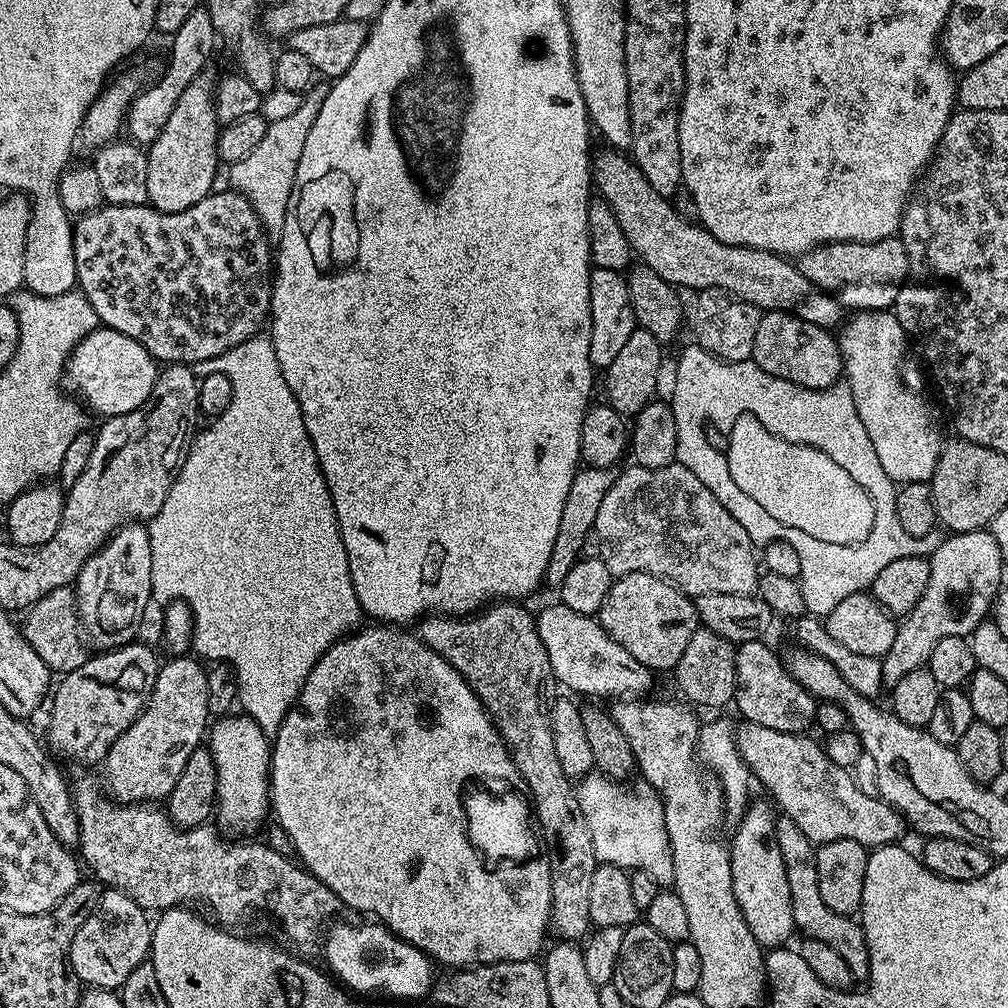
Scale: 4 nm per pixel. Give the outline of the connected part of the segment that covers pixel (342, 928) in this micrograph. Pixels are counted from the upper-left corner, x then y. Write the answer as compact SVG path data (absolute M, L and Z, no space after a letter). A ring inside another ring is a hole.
M342 922L333 923L327 929L329 932L325 933L326 942L324 944L323 941L322 950L326 952L329 971L347 989L356 990L358 992L355 993L362 996L377 992L380 996L404 1000L427 997L436 980L435 967L431 957L425 955L420 948L414 947L413 944L406 943L383 924L368 923L372 924L350 926Z

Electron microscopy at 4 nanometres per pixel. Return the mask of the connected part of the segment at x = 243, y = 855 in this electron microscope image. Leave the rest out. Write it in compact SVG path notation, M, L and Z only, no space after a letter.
M88 776L82 777L77 784L76 782L74 784L76 813L78 814L78 822L80 823L78 856L82 861L83 867L87 869L87 871L89 868L89 870L93 872L89 873L91 873L91 875L95 877L95 879L99 881L105 889L126 894L126 898L138 902L140 908L143 908L152 914L159 914L163 912L165 908L178 908L181 906L197 906L196 904L205 904L205 906L216 915L216 917L214 917L215 923L223 926L225 929L239 930L241 933L248 934L251 933L248 932L251 928L257 928L257 930L260 931L257 933L283 942L293 953L295 953L295 955L301 958L312 958L312 955L315 954L316 950L318 952L318 940L316 944L316 935L321 935L322 929L325 927L324 920L329 919L328 921L331 921L333 919L331 916L334 915L336 911L341 911L342 905L340 899L338 899L334 894L334 890L330 890L330 886L326 886L321 882L321 880L311 876L307 868L301 866L299 863L293 862L291 859L288 861L278 849L271 848L268 844L248 844L252 842L232 842L236 844L227 844L227 842L223 840L225 837L221 835L221 833L217 831L211 823L205 822L199 824L196 828L185 830L180 828L177 824L172 823L171 818L163 807L153 806L148 802L143 804L118 804L115 800L105 795L97 785L96 788L92 785L92 780Z

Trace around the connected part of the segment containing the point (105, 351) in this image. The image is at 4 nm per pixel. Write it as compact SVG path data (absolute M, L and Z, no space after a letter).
M100 326L76 344L65 364L62 384L90 410L107 418L140 408L152 395L157 375L157 363L141 343L113 328Z

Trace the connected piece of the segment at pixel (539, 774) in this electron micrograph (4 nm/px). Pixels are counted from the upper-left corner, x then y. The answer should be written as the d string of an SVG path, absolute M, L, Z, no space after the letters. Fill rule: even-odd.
M502 600L489 603L471 614L429 614L419 621L418 635L426 646L430 646L430 650L446 658L446 662L450 662L450 666L462 674L504 739L510 758L524 780L523 786L528 790L535 823L536 820L540 823L540 832L544 835L542 844L548 853L550 866L551 931L556 931L561 941L576 942L590 932L590 882L594 879L598 861L586 814L582 814L582 806L576 797L576 788L562 770L562 762L558 762L558 753L554 751L552 704L558 699L558 685L550 666L550 654L546 654L546 646L542 646L542 638L536 629L536 616L528 613L520 604L523 603Z

